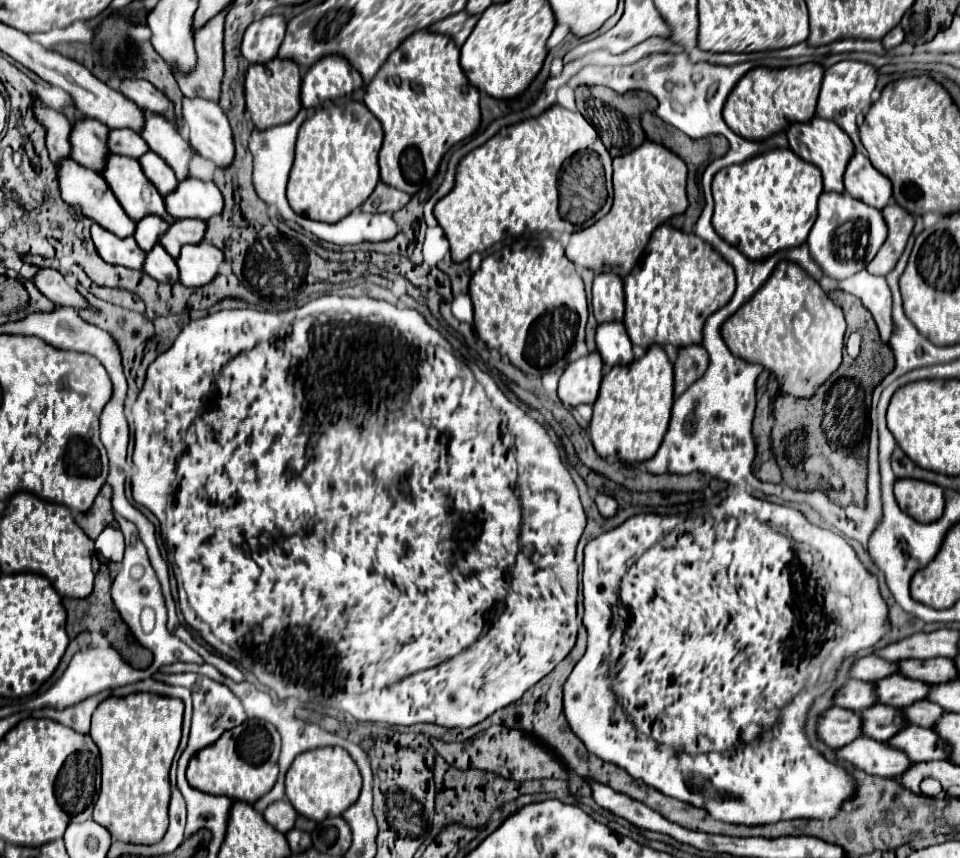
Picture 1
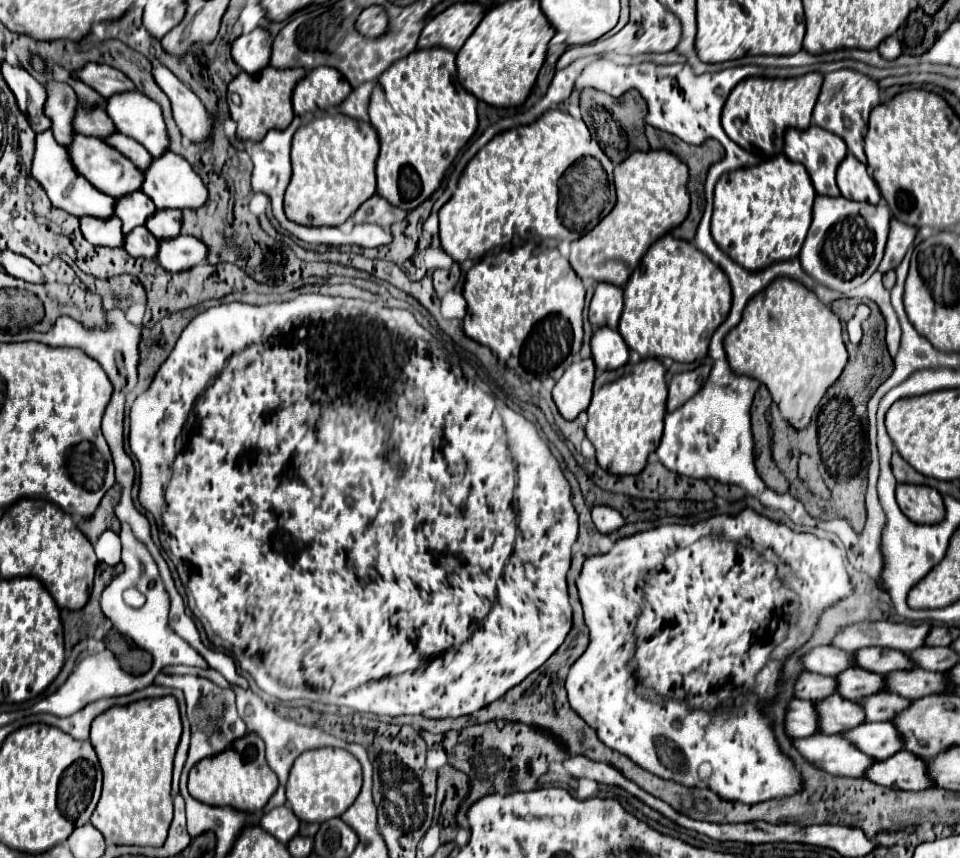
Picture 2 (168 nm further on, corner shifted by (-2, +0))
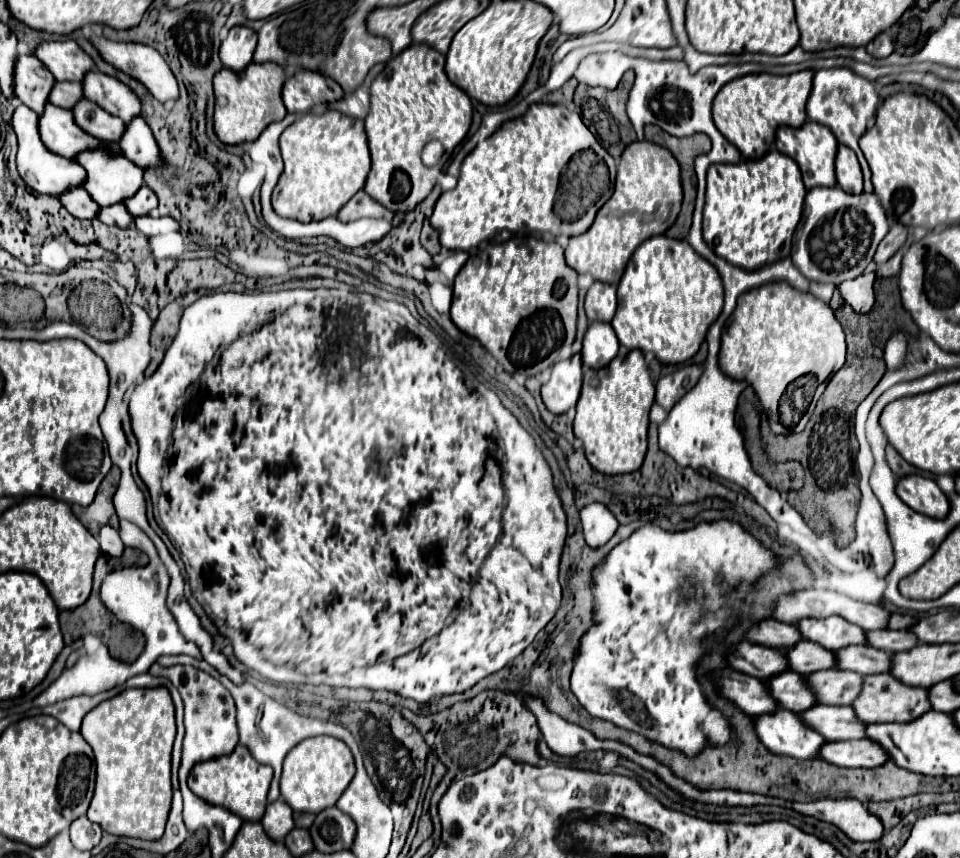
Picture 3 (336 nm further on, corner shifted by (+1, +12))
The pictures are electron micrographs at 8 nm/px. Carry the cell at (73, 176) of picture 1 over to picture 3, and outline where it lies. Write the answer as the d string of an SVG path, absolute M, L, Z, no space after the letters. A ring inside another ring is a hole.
M25 104L15 108L13 128L19 140L17 170L33 190L49 196L61 196L61 192L69 192L69 188L79 188L85 184L85 168L81 168L81 164L49 152L45 144L41 144L41 134L37 132L37 114L31 108L25 108Z

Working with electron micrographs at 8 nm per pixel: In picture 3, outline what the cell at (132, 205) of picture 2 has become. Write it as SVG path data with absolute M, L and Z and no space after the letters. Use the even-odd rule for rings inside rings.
M105 150L81 152L77 162L87 170L83 188L99 204L123 204L141 188L143 170L125 156L111 156Z

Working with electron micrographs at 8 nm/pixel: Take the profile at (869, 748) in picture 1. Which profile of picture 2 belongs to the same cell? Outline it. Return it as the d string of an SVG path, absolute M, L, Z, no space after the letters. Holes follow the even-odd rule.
M818 732L808 738L794 738L792 746L810 764L822 768L832 776L858 778L860 772L868 768L868 762L872 762L870 756L862 756L862 752L854 744L848 744L848 740L840 736L828 736Z

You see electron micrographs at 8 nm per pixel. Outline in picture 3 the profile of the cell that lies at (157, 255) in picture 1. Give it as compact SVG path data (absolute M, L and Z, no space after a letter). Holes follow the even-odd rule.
M115 204L109 208L101 208L99 220L107 226L119 226L119 228L129 228L133 224L133 214L125 208L125 204Z

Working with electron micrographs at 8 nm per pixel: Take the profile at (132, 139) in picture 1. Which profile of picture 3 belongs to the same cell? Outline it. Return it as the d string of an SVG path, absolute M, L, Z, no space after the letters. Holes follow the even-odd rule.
M55 82L51 96L49 96L51 104L73 110L73 104L77 104L77 100L83 100L79 82Z

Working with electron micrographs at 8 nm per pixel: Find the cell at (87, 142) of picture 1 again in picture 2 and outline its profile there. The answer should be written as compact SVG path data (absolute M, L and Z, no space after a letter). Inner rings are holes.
M46 82L46 102L44 114L50 118L52 134L58 144L68 144L72 140L72 112L76 110L76 92L66 82Z

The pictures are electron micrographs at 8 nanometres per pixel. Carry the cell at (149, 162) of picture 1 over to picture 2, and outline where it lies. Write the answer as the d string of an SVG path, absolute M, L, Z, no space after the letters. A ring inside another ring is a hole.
M114 132L114 134L106 136L104 142L108 146L116 148L118 152L122 152L126 158L130 158L134 162L134 166L140 168L140 170L144 170L144 164L148 164L148 160L152 160L150 152L144 152L144 146L142 144L138 144L136 140L128 138L128 136L120 134L120 132Z

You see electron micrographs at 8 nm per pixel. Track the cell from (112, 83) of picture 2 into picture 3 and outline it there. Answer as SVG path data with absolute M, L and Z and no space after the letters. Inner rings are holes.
M73 40L67 42L43 42L37 48L37 58L53 72L57 80L85 80L85 72L91 72L93 58Z

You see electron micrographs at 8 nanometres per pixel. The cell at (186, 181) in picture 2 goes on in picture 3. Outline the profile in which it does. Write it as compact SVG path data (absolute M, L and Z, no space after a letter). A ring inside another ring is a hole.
M135 118L131 124L127 124L127 130L119 140L119 144L125 158L129 158L133 164L137 164L143 170L149 168L159 170L167 166L157 140L143 118Z

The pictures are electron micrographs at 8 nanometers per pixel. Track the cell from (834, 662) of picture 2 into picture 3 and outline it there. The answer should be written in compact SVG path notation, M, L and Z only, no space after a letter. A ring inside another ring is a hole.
M765 620L759 626L753 626L747 638L755 644L763 644L775 650L789 650L795 648L801 640L805 640L801 632L797 632L797 628L779 620Z

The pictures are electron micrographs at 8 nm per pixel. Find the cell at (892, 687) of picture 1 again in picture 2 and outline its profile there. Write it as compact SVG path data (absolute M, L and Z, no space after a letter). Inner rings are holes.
M846 668L836 676L836 692L846 700L858 700L884 690L884 678L862 668Z

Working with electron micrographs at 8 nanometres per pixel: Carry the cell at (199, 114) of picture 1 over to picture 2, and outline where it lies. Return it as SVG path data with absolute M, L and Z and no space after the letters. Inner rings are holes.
M152 66L152 78L170 98L172 116L180 132L192 142L206 140L212 130L212 116L208 116L198 96L182 80L178 80L166 66Z

